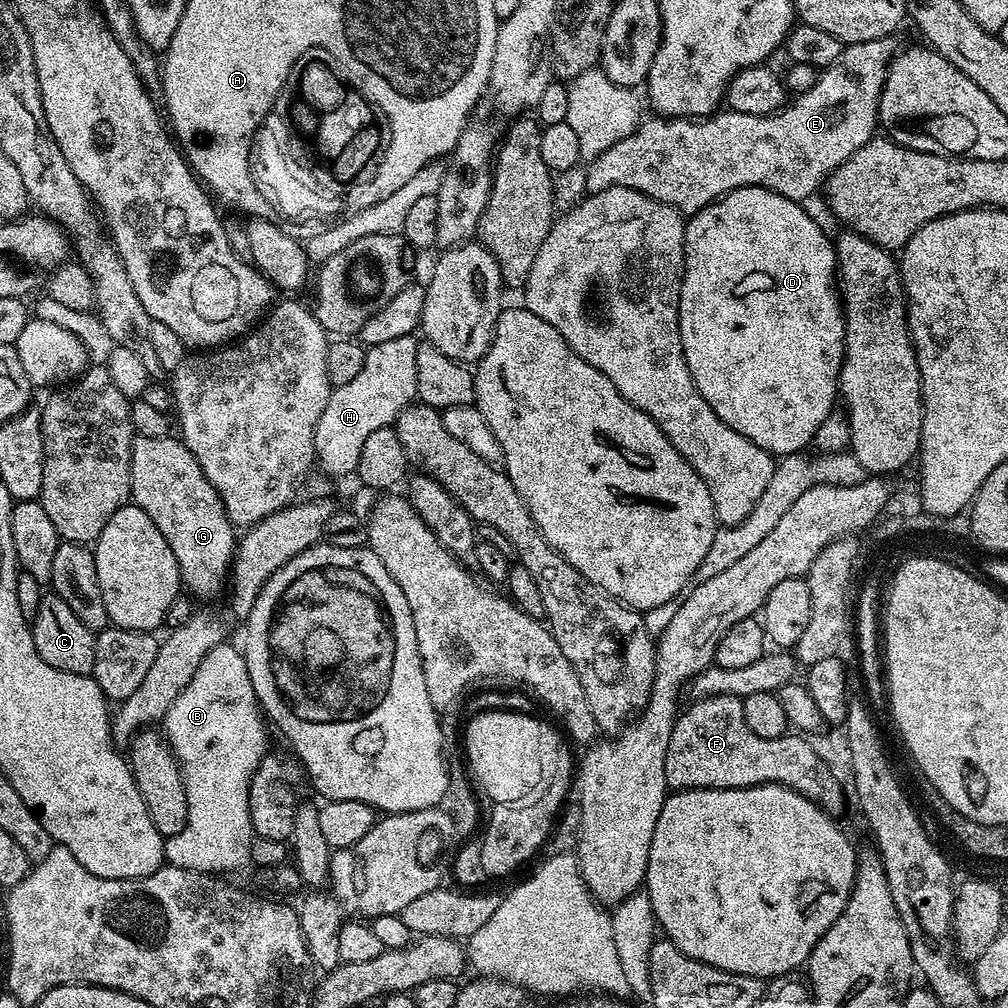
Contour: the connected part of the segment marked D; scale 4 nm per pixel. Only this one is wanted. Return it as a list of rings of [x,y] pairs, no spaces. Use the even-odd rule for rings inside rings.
[[[750,186],[727,192],[699,212],[691,213],[684,226],[684,281],[680,287],[678,322],[686,366],[690,366],[694,386],[698,386],[702,398],[710,402],[710,410],[714,410],[726,426],[738,430],[738,434],[750,438],[750,442],[776,458],[803,453],[807,449],[804,447],[812,444],[818,426],[822,426],[822,422],[826,422],[828,415],[837,407],[840,368],[844,365],[844,309],[837,288],[836,249],[830,236],[828,240],[819,222],[804,207],[803,203],[771,192],[768,188]]]

